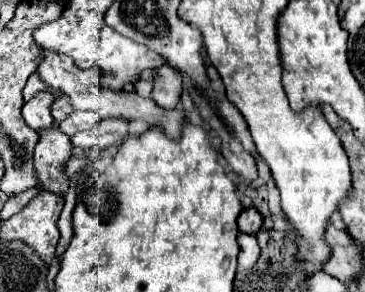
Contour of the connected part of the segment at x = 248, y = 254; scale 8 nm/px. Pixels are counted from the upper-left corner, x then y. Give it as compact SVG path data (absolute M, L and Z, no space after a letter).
M240 234L238 236L238 244L240 244L240 254L238 254L238 266L240 268L254 268L258 258L260 258L260 246L256 236L250 234Z

